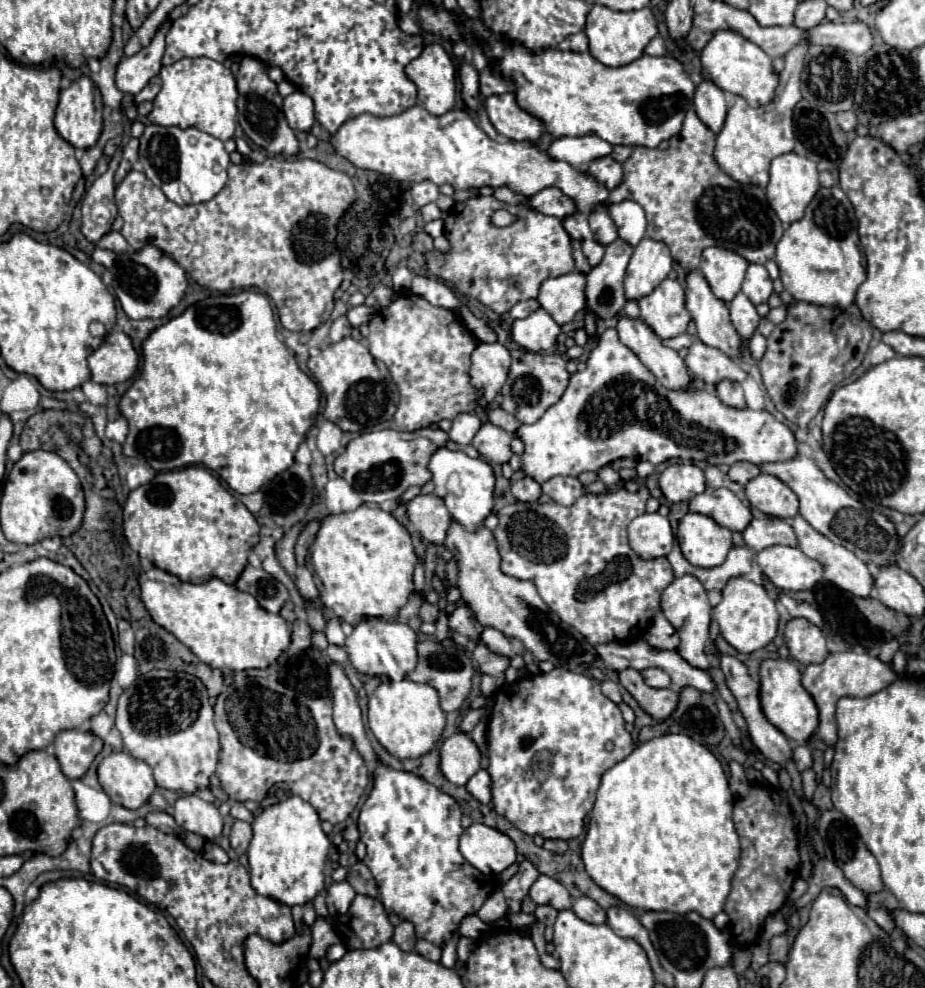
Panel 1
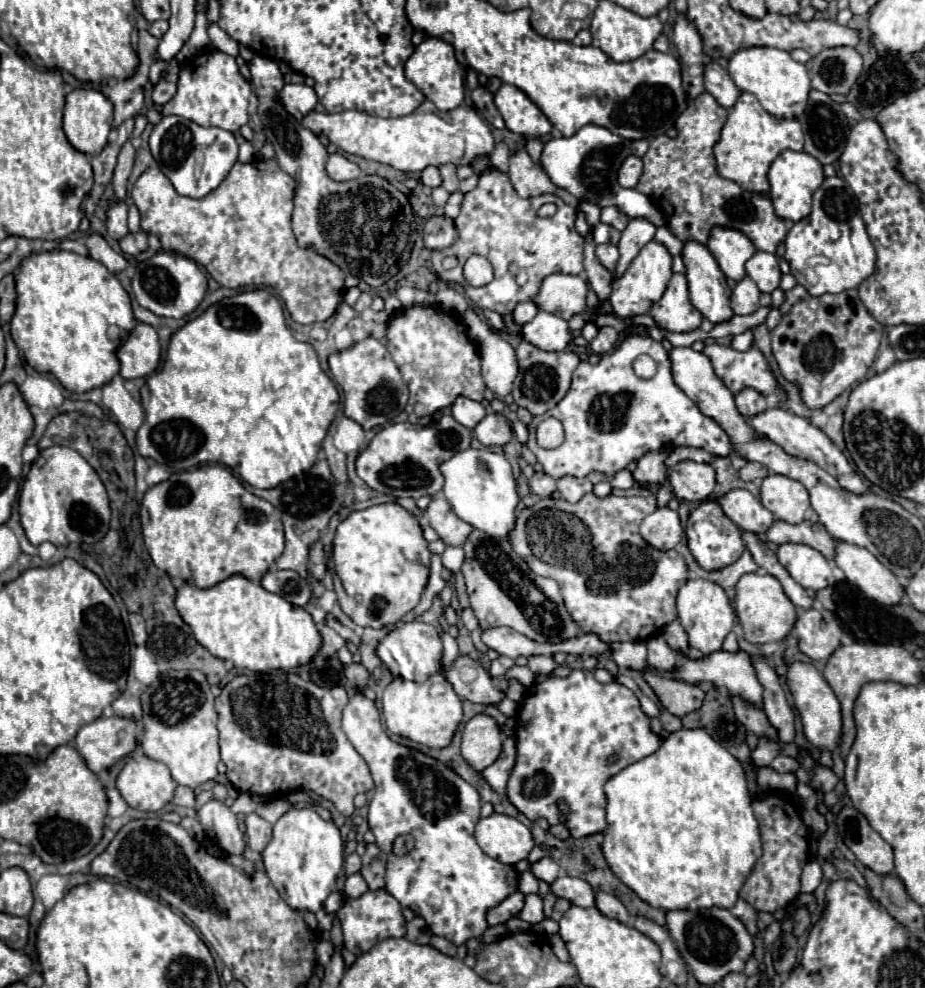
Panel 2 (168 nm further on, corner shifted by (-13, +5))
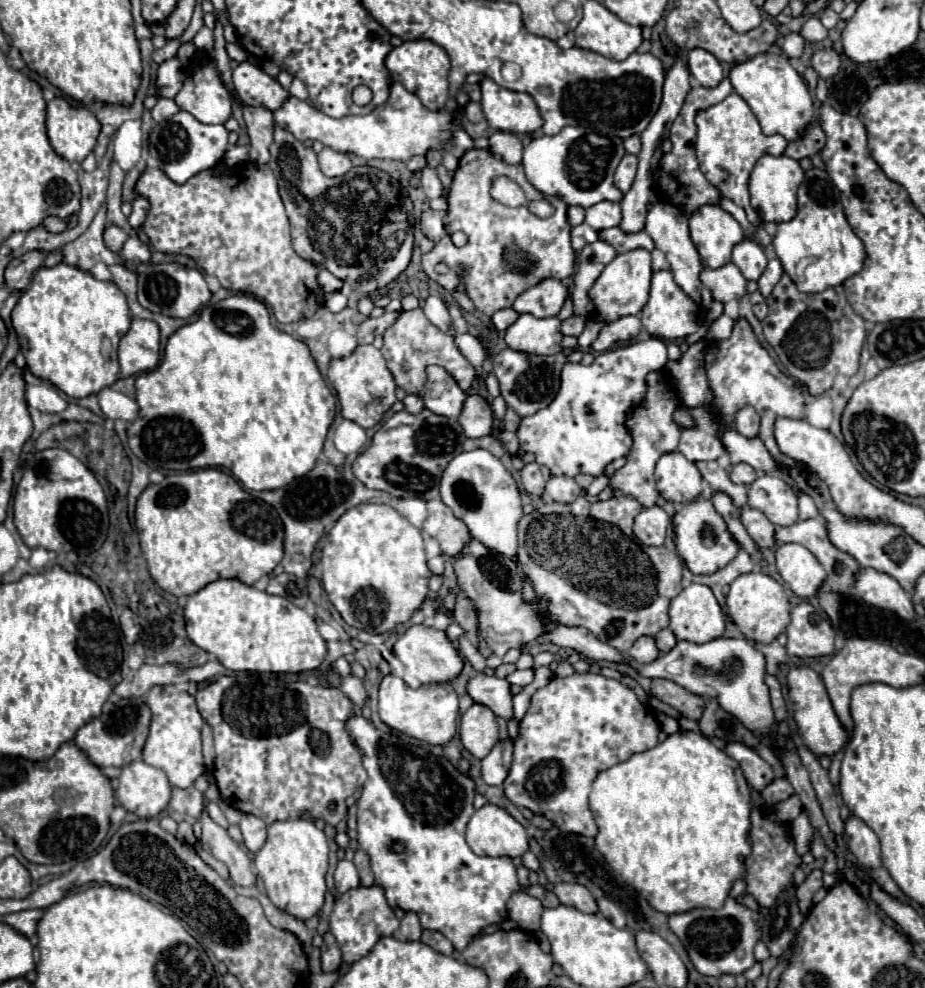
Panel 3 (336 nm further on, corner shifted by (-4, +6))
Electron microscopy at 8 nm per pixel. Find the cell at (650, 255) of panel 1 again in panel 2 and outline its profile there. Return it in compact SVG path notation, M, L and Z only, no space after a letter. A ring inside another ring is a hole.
M651 241L647 243L639 255L631 261L631 265L627 267L627 271L623 273L623 277L615 277L613 283L611 283L611 295L609 295L609 301L613 305L613 311L617 317L621 319L627 319L627 317L633 317L633 315L643 315L651 309L651 305L655 301L659 301L659 297L665 293L665 287L671 279L673 271L671 271L671 255L669 251L659 245L657 241Z

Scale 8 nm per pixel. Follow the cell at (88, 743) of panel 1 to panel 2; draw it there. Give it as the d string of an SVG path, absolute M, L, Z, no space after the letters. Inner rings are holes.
M99 717L93 723L87 723L79 729L77 737L75 737L75 747L81 753L81 757L85 759L87 767L95 773L113 767L115 763L119 763L125 755L133 753L137 747L137 721L127 721L127 717Z

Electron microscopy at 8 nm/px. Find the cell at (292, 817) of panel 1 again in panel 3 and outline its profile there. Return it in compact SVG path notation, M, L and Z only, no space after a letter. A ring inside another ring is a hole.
M304 818L272 822L268 826L268 840L256 852L254 864L266 886L266 894L276 908L296 916L298 920L308 920L318 914L326 894L328 838L324 830L314 826L314 822Z

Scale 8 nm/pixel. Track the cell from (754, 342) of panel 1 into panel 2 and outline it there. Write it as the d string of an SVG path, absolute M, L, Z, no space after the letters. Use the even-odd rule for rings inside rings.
M745 331L745 333L735 335L735 337L733 337L733 341L731 341L731 347L733 347L733 349L737 349L737 351L747 351L751 345L753 345L751 331Z

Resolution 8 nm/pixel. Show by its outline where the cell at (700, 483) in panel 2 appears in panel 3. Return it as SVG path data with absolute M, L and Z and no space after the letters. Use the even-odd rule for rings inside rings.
M670 452L656 464L656 488L664 500L690 502L698 498L704 482L694 462L686 460L680 452Z

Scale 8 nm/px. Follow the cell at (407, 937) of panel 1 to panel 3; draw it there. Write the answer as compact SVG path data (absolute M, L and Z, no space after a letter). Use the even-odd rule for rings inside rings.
M406 912L406 916L400 920L400 928L394 934L394 938L402 940L402 942L420 940L420 934L422 934L422 926L420 926L418 916L414 912Z

